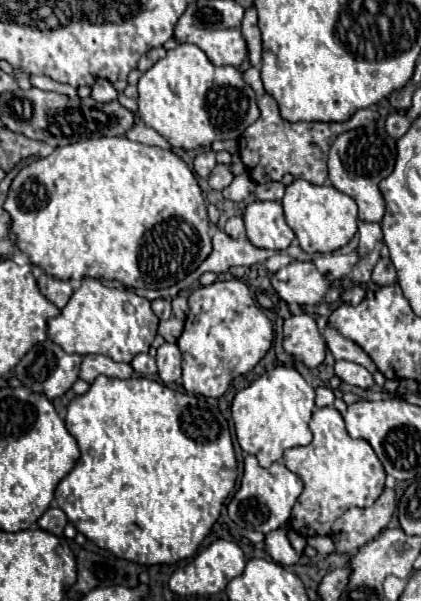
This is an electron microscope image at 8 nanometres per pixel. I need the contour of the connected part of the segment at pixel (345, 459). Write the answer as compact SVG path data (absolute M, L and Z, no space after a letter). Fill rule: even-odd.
M336 407L316 409L310 421L314 439L306 447L286 449L282 463L304 481L304 491L298 497L290 525L304 537L328 535L332 523L348 507L370 507L384 491L386 471L378 461L368 441L352 439L344 427L344 419Z

